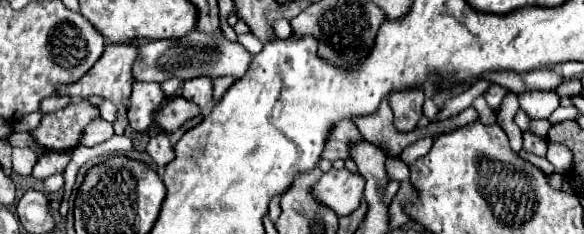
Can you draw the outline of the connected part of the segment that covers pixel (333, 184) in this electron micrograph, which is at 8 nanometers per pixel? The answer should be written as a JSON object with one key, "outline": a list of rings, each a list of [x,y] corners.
{"outline":[[[330,169],[312,187],[314,197],[330,207],[336,215],[350,215],[360,207],[364,193],[364,177],[348,169]]]}

